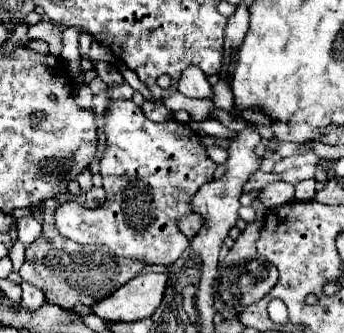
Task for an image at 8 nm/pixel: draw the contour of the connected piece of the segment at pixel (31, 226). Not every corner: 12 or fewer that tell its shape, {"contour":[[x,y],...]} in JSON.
{"contour":[[35,217],[17,219],[23,245],[41,235],[41,221]]}

